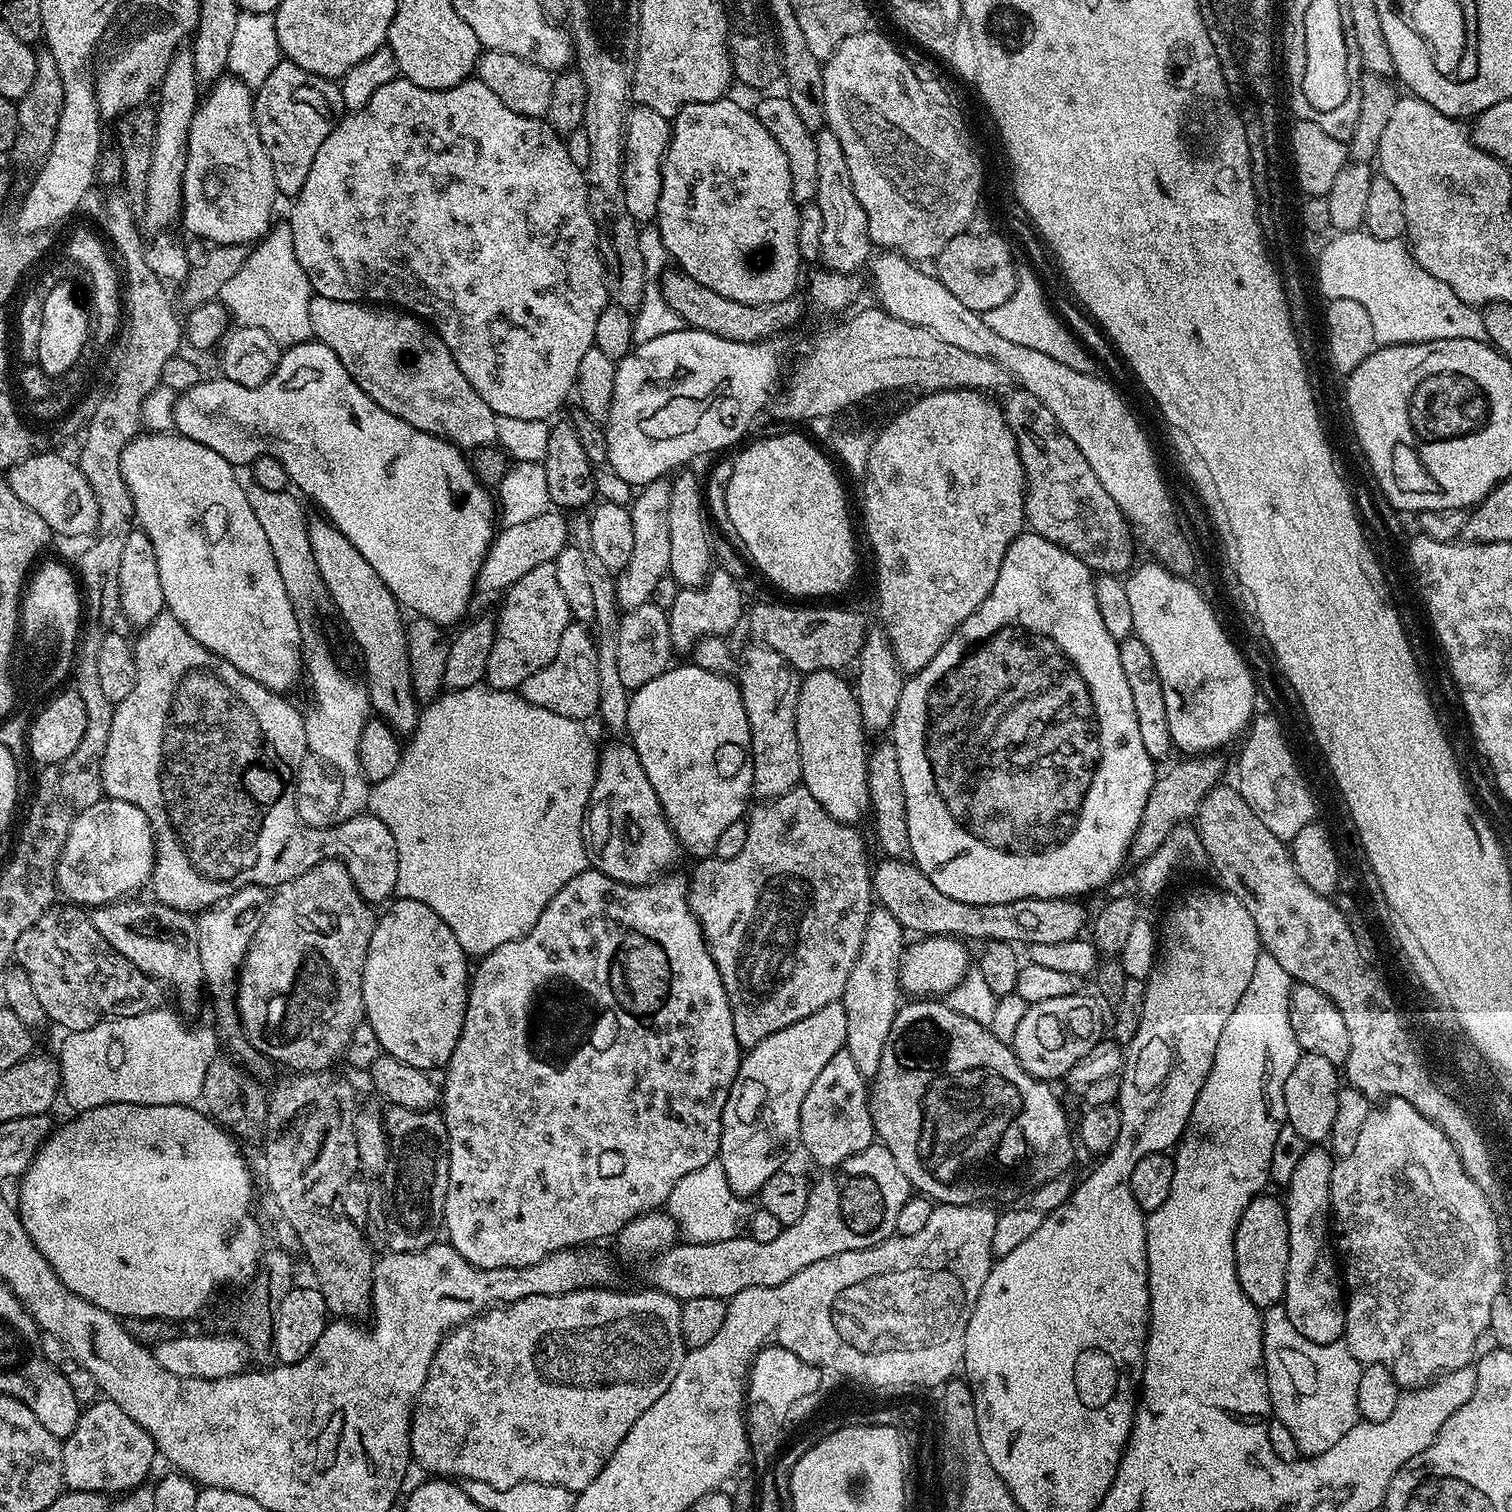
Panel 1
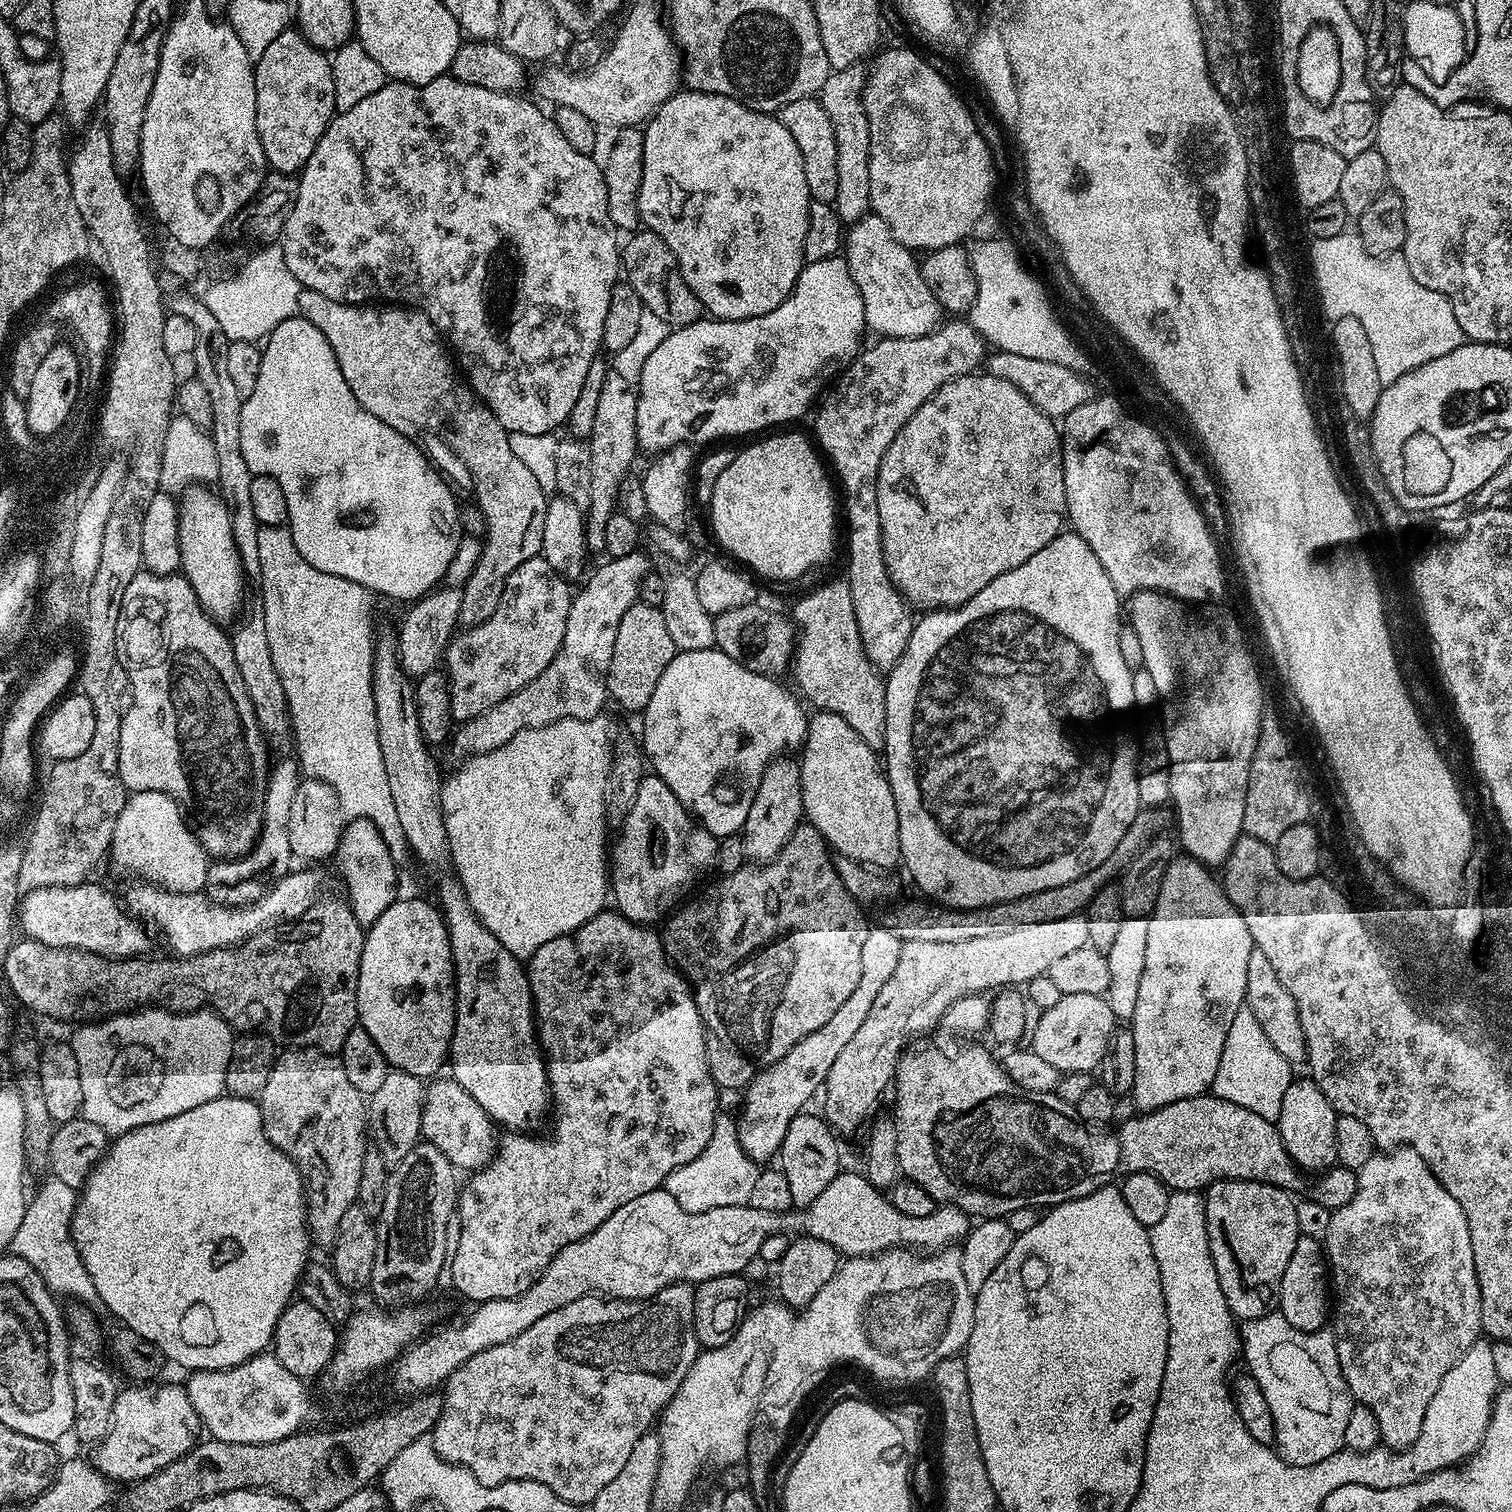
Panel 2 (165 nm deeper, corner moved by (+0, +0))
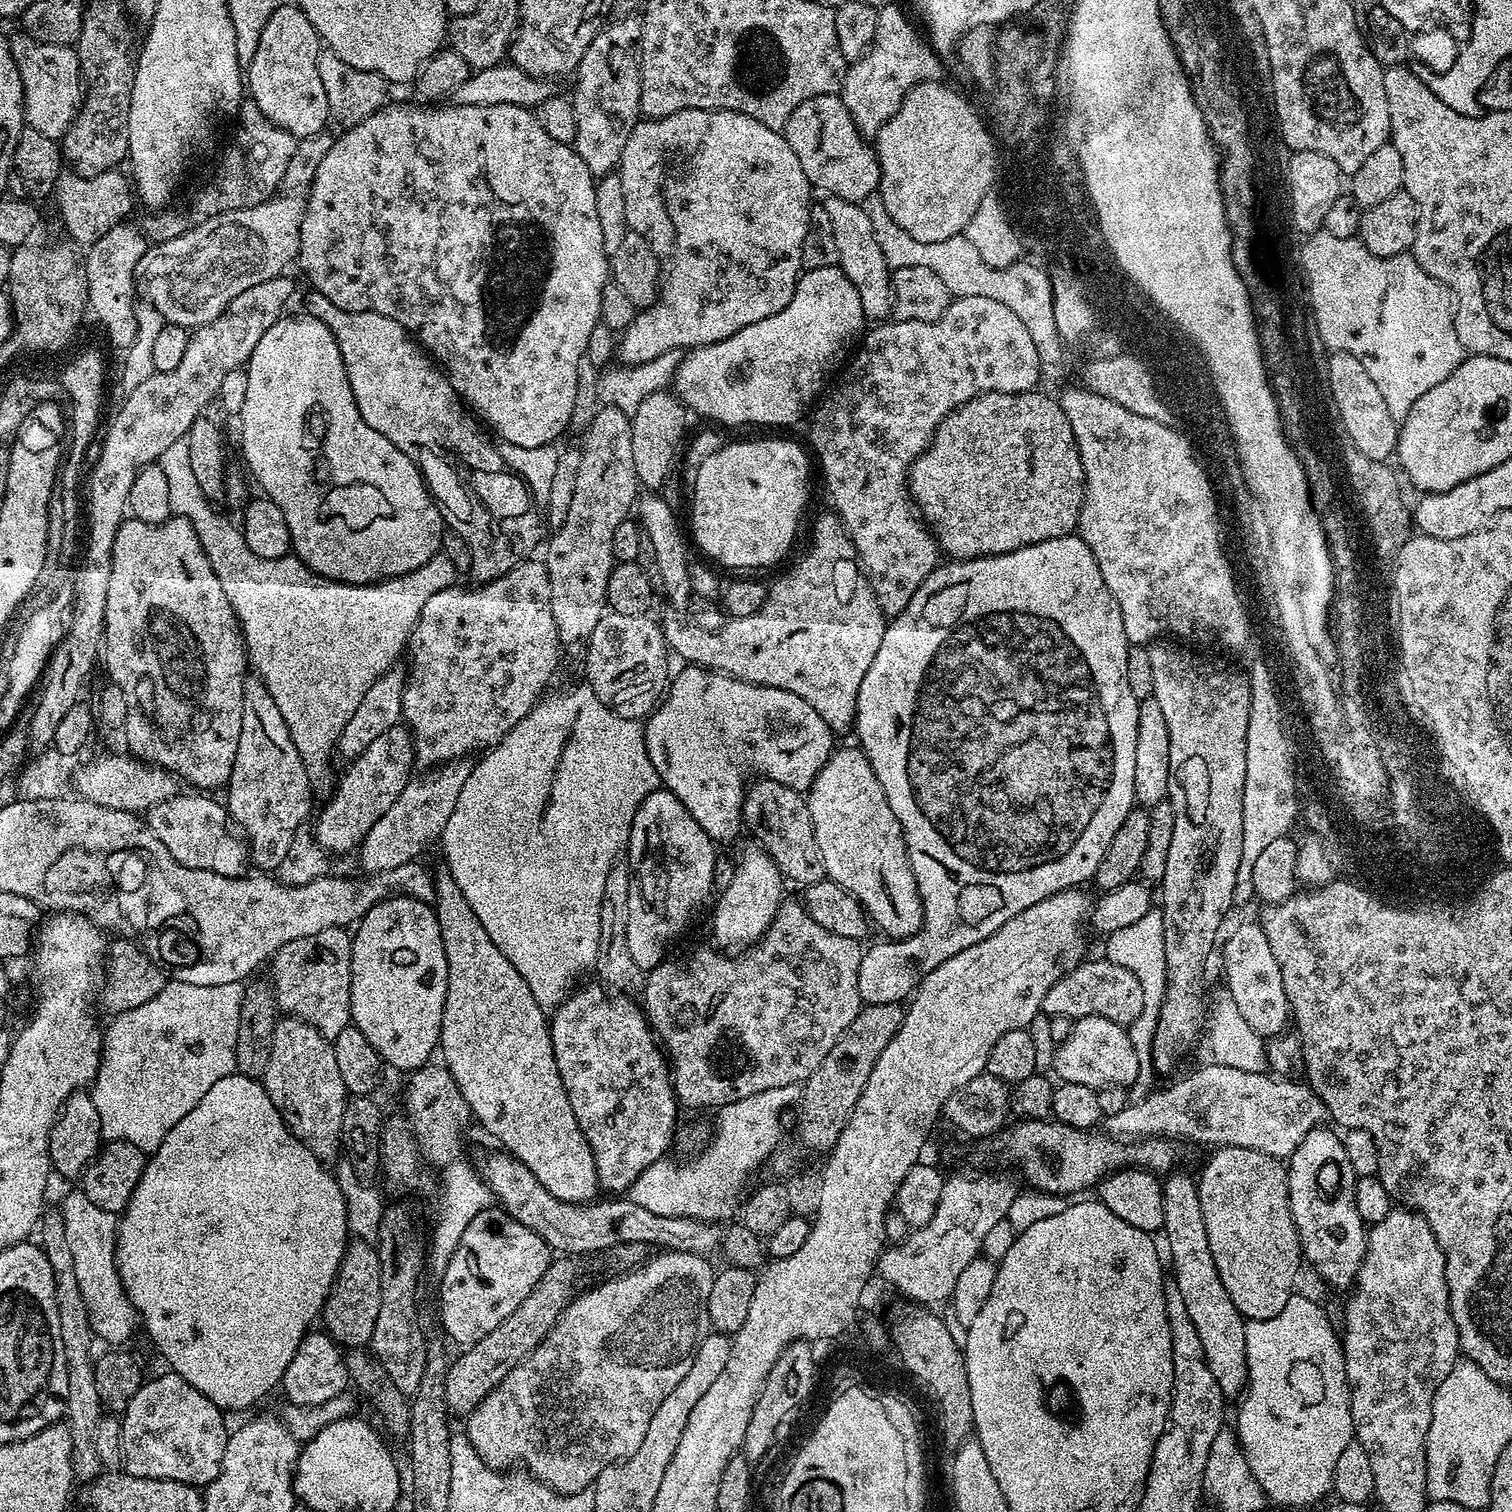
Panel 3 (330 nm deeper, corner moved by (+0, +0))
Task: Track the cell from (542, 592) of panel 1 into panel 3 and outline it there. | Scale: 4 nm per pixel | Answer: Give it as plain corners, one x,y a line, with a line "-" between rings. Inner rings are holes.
529,558
523,560
521,564
514,566
506,574
502,574
502,578
492,580
489,584
471,586
472,588
453,586
446,590
440,590
422,608
422,614
412,631
410,641
412,672
410,668
406,676
404,697
402,698
402,710
404,711
402,720
408,731
411,732
415,763
417,765
428,764
424,766
439,766
450,760
471,757
473,755
471,752
480,754
489,748
495,748
498,742
502,742
502,738
506,738
506,734
510,734
510,730
514,730
514,726
518,726
518,722
522,722
522,718
526,718
532,713
538,701
545,695
544,687
551,682
552,675
556,672
556,663
560,660
562,641
558,634
558,626
554,622
548,565
543,559
536,559

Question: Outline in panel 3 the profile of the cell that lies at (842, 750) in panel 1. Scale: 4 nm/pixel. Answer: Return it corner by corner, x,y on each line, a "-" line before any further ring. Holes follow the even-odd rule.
837,747
832,757
824,763
806,793
810,822
814,822
814,838
822,854
824,874
827,879
838,882
867,912
869,921
894,940
906,940
924,925
924,907
918,894
918,882
914,882
914,870
910,866
908,847
904,845
904,834
900,823
890,810
890,802
882,790
882,782
874,774
868,757
859,747

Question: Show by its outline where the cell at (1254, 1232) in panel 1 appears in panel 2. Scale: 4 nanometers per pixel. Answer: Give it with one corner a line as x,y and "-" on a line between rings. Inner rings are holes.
1219,1180
1208,1185
1203,1193
1206,1210
1206,1230
1210,1242
1210,1254
1214,1258
1214,1270
1222,1286
1222,1294
1228,1303
1228,1309
1237,1321
1262,1318
1273,1311
1280,1303
1282,1274
1286,1274
1286,1265
1294,1246
1300,1241
1300,1216
1296,1213
1293,1193
1284,1188
1270,1186
1266,1182
1253,1180

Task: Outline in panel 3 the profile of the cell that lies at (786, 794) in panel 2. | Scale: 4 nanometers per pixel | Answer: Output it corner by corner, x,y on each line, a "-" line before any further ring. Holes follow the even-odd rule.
759,846
746,849
738,856
736,873
730,881
730,887
715,897
711,909
712,932
717,940
715,943
721,949
743,950
761,940
785,899
784,887
785,878
778,870
774,858
770,858
770,854

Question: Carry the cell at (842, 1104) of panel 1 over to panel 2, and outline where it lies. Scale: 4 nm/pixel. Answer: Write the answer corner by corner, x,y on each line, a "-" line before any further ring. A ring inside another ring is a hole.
1077,914
1070,918
1058,918
1055,922
1037,922
1037,924
1018,926
1006,934
991,938
969,938
967,942
903,942
898,948
898,966
894,974
874,998
862,1027
850,1037
850,1042
838,1054
834,1066
830,1066
824,1080
822,1097
824,1110
822,1116
836,1134
841,1137
856,1132
864,1124
864,1119
872,1112
872,1107
880,1100
884,1091
889,1091
896,1074
896,1063
906,1047
906,1039
900,1032
928,1034
935,1024
939,1025
944,1016
964,996
976,996
991,990
1003,990
1009,986
1027,986
1039,976
1047,976
1055,960
1069,955
1073,950
1089,947
1088,917

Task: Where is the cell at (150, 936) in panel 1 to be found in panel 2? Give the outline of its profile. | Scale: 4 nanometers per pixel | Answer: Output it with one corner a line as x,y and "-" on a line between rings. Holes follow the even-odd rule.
92,883
76,884
73,888
36,888
23,893
18,905
19,931
27,939
55,948
77,948
109,958
143,957
149,929
127,911
124,913
110,893

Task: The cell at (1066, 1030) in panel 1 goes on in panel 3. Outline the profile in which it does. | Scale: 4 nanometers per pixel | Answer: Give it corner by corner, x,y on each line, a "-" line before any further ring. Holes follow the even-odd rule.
1087,1016
1071,1025
1068,1037
1056,1048
1052,1064
1065,1084
1081,1084
1091,1088
1129,1086
1138,1077
1138,1059
1127,1027
1110,1022
1110,1018

